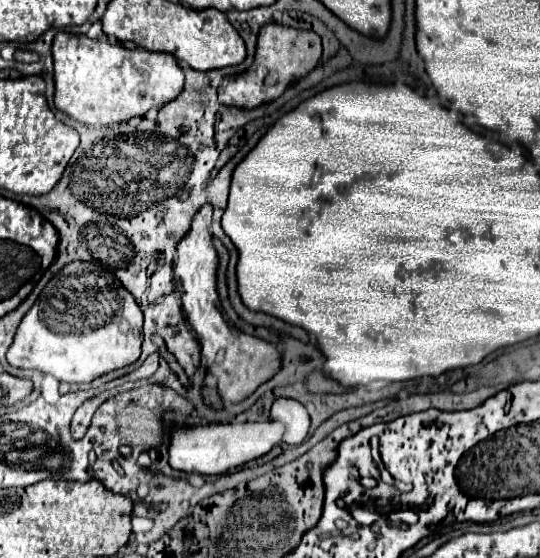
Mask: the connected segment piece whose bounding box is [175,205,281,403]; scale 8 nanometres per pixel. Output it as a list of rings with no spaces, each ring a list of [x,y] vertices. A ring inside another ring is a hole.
[[[205,205],[195,215],[191,231],[177,247],[175,279],[181,285],[181,303],[183,303],[187,321],[199,339],[201,355],[205,359],[207,369],[217,379],[217,389],[221,399],[225,403],[239,403],[245,397],[249,397],[259,385],[263,385],[275,373],[281,371],[281,353],[277,351],[273,343],[267,343],[253,335],[233,333],[229,325],[225,323],[219,311],[219,295],[217,295],[219,257],[213,247],[209,225],[211,225],[211,205]]]

